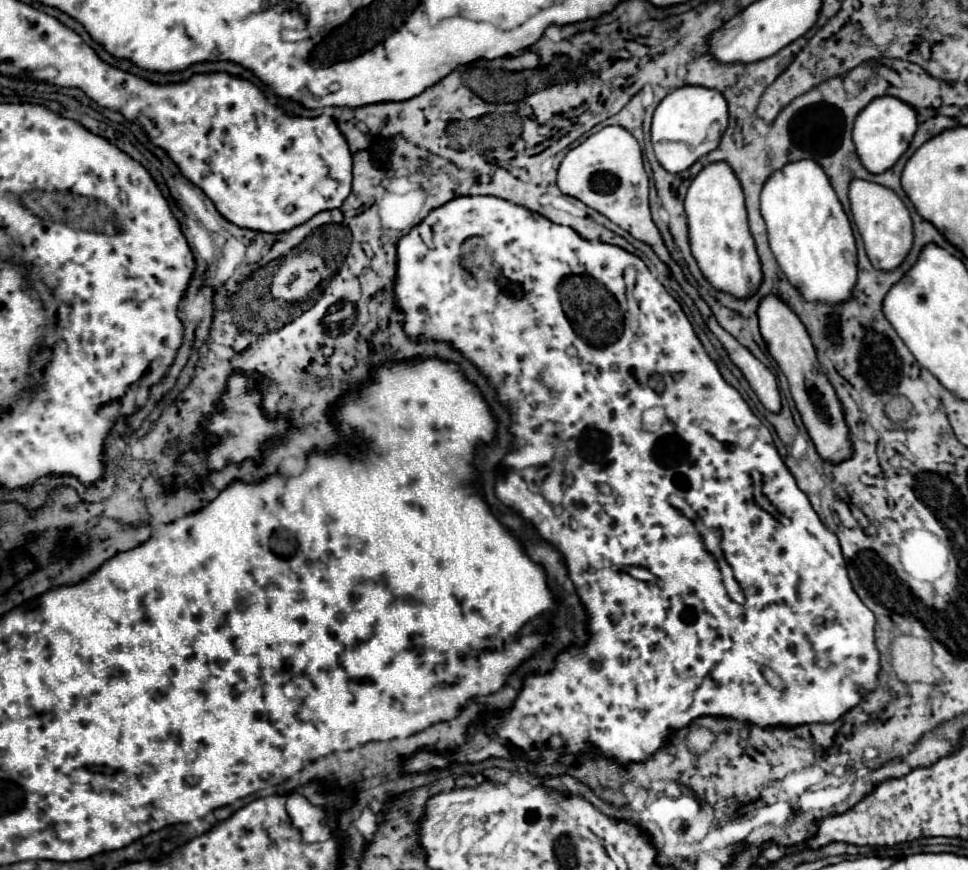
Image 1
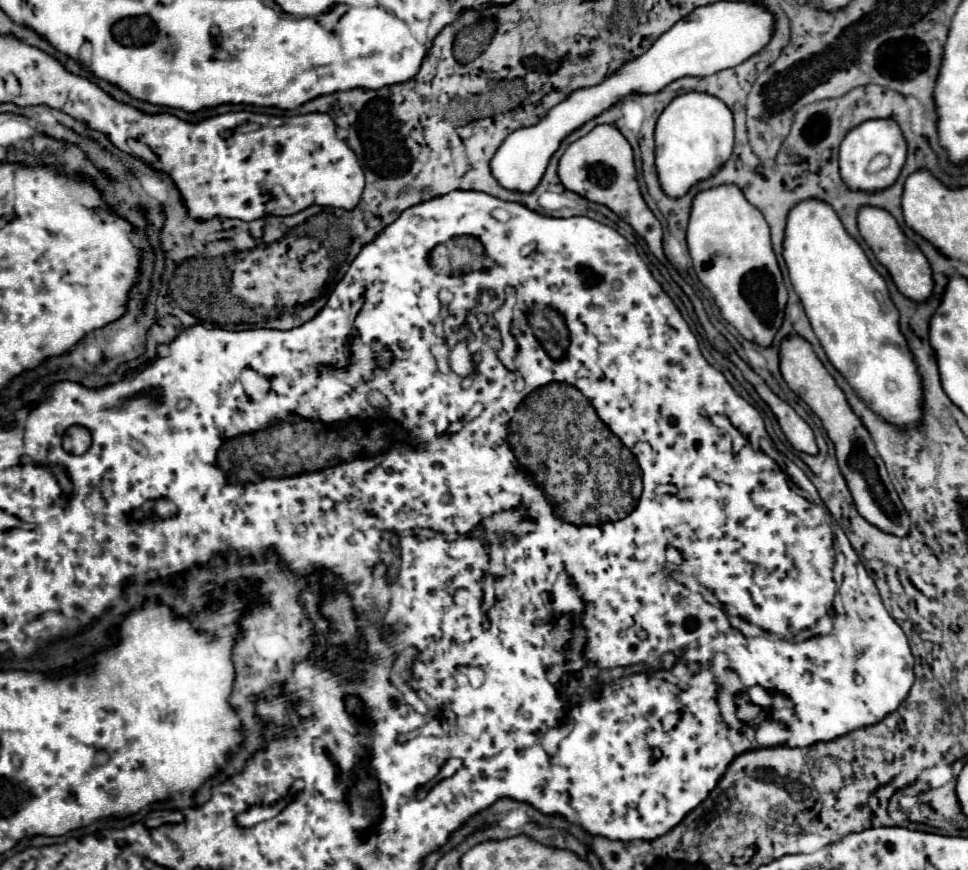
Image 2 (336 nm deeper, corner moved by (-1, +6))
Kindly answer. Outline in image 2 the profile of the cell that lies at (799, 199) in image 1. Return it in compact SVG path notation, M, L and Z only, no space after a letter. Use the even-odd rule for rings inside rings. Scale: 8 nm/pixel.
M804 199L796 203L786 219L786 231L782 241L782 257L786 261L790 281L798 293L802 307L810 319L810 325L824 347L830 363L844 375L844 379L854 387L854 391L876 411L882 419L908 427L916 425L920 419L920 375L916 363L904 343L904 337L898 329L898 311L888 295L884 279L870 265L862 247L852 239L842 221L838 219L832 205L820 199Z

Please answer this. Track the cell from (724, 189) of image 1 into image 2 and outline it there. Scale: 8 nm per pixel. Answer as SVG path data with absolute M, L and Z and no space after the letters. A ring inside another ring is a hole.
M718 185L700 191L692 199L686 241L694 271L712 293L722 317L734 325L744 339L770 345L782 325L788 293L762 213L748 203L736 185Z

